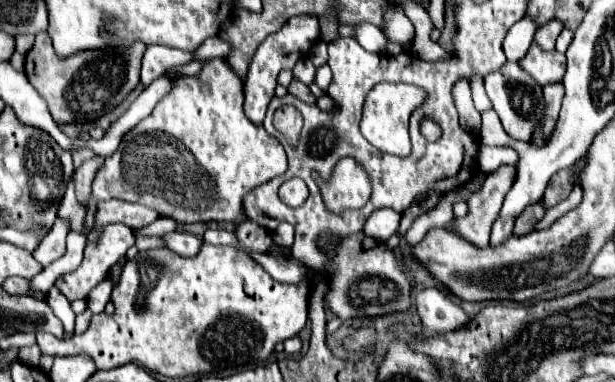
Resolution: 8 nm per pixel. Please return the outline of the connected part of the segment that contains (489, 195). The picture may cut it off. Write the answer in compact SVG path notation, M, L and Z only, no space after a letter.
M501 166L491 176L487 176L483 182L483 190L479 194L467 196L467 216L453 222L453 232L457 236L463 236L463 240L469 240L477 248L487 248L491 224L499 216L503 198L509 192L513 180L513 166Z

